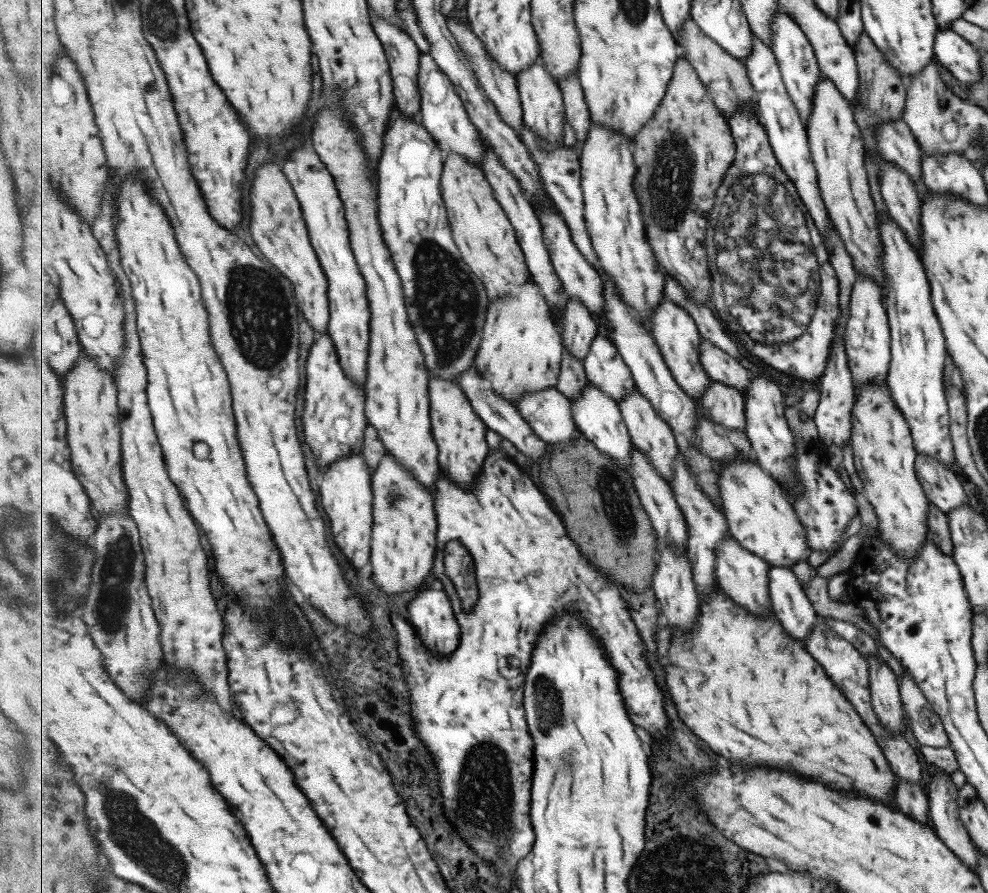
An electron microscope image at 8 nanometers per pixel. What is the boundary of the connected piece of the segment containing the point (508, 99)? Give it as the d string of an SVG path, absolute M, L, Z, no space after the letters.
M447 16L446 20L451 34L457 38L459 46L461 46L463 52L466 53L467 58L471 60L479 82L481 82L483 88L486 89L487 95L491 97L491 101L497 105L503 121L507 121L507 124L511 125L511 127L517 131L517 134L521 136L521 127L523 127L525 123L524 108L522 106L517 76L501 67L501 65L493 59L493 55L487 51L487 47L485 47L485 43L483 43L481 37L473 31L473 27L471 27L469 23L467 24L463 18L459 18L459 16Z

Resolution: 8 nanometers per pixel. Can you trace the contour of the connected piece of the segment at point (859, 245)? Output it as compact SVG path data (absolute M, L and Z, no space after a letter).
M819 75L813 85L811 113L807 119L806 141L816 175L820 197L836 234L851 258L856 274L871 277L881 290L885 287L885 275L878 268L881 242L876 230L876 212L863 168L863 139L855 123L850 102L834 86L834 81Z

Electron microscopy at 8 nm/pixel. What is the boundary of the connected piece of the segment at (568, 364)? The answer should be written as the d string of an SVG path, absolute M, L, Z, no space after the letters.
M571 349L564 350L557 388L571 400L583 395L585 385L589 385L589 380L584 361L581 361L577 355L573 355Z

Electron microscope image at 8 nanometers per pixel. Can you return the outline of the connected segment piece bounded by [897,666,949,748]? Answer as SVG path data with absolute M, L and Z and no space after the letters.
M901 666L903 678L899 686L899 695L902 701L902 710L909 715L909 724L913 732L912 740L931 748L943 748L949 745L940 718L932 712L932 707L921 695L919 688L913 683L912 678L906 672L907 668Z

